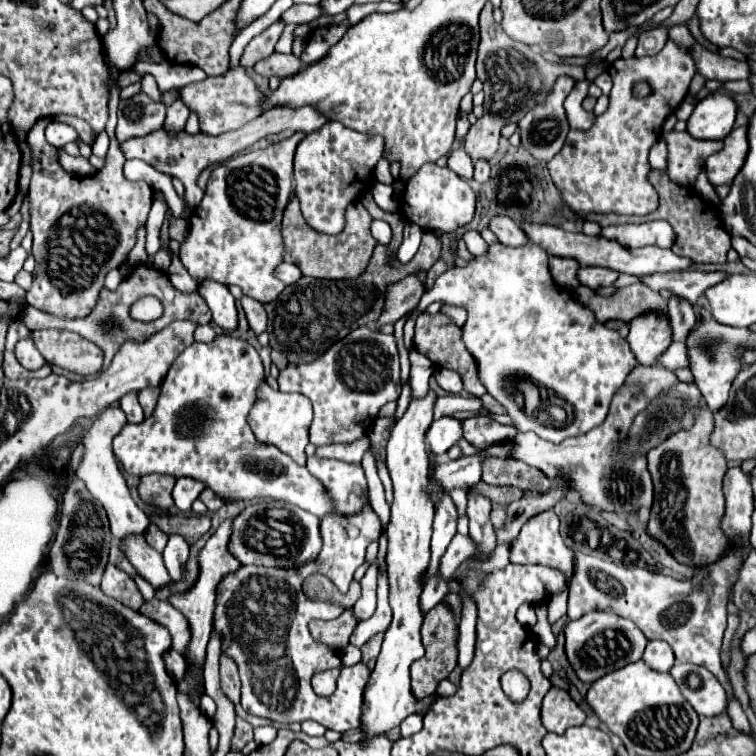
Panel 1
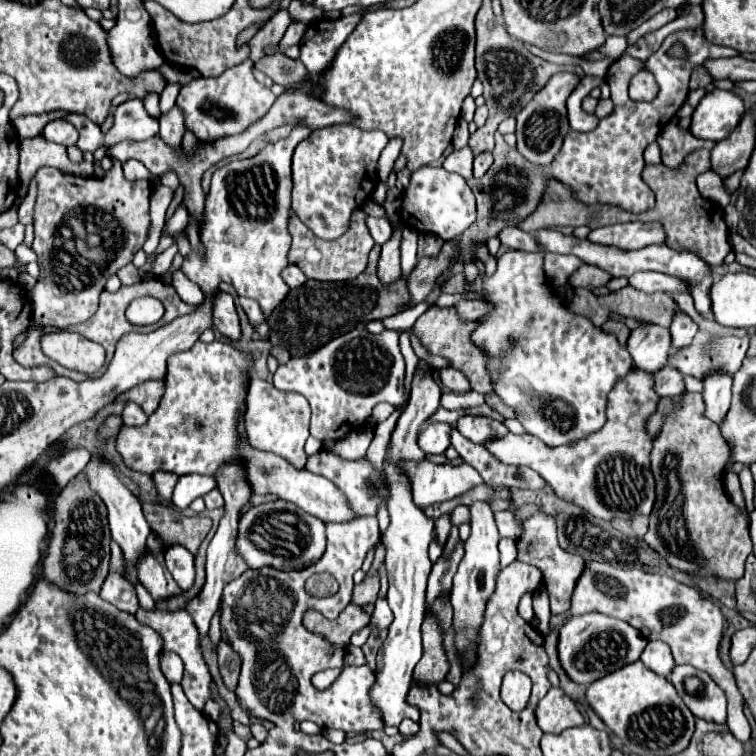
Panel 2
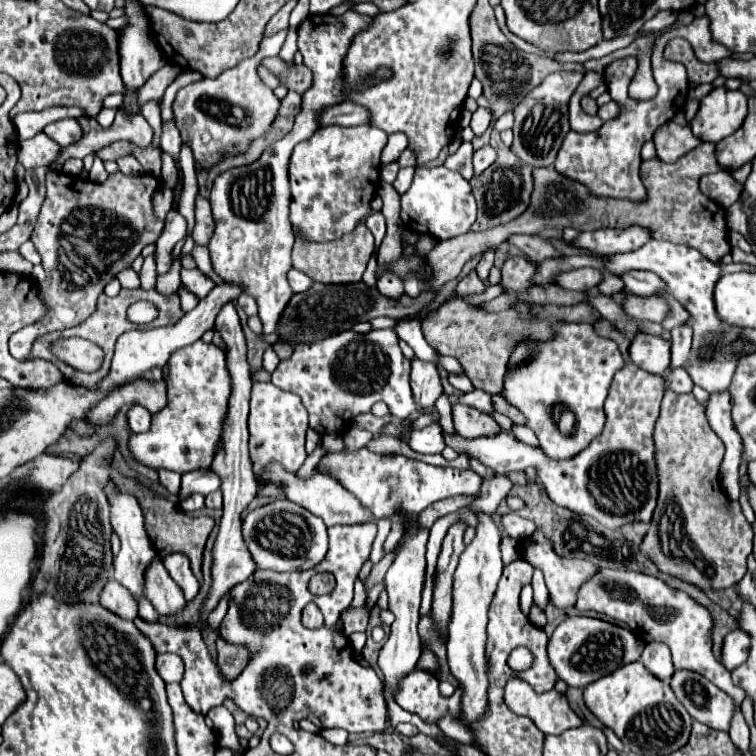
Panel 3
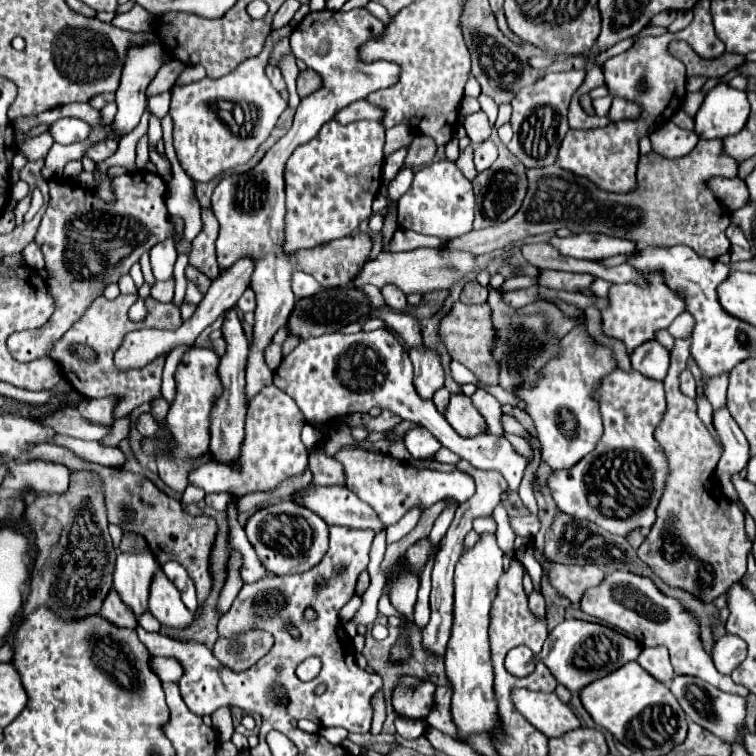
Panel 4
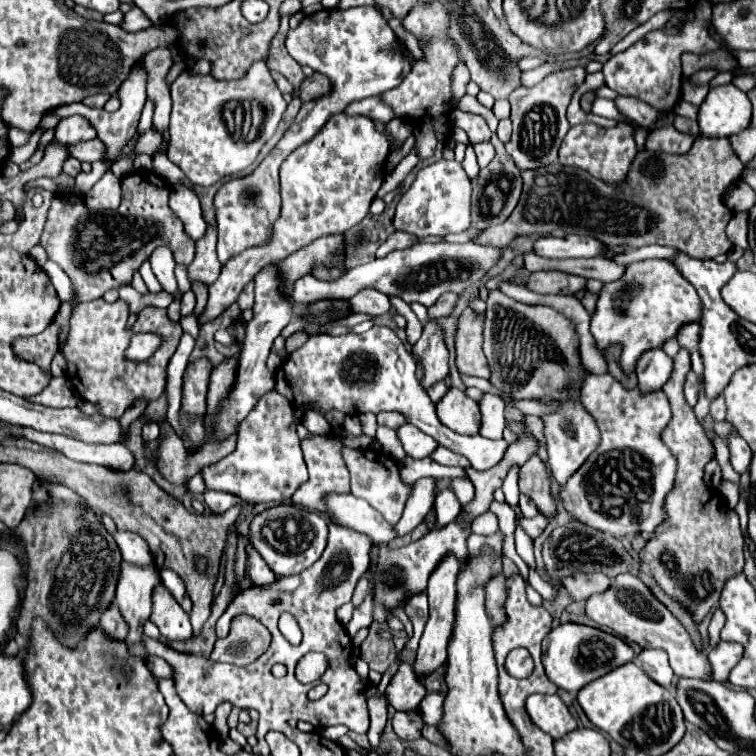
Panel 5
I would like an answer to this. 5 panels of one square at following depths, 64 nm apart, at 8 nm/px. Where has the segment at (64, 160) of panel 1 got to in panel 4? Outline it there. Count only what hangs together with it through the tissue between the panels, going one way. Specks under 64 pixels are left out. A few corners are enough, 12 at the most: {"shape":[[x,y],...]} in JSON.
{"shape":[[48,132],[26,140],[20,150],[28,160],[44,158],[52,144]]}

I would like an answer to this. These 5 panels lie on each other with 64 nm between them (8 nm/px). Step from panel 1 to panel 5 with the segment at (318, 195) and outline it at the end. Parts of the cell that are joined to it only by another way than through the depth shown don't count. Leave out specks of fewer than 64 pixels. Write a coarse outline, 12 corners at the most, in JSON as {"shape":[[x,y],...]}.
{"shape":[[332,114],[280,168],[268,242],[236,254],[198,324],[296,248],[362,222],[388,140]]}

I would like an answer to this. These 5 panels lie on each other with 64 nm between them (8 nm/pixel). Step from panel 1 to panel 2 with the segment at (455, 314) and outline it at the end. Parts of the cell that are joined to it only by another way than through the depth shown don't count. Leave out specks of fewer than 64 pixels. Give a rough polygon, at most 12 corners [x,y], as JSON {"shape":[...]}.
{"shape":[[482,302],[456,304],[462,320],[478,320],[492,306]]}

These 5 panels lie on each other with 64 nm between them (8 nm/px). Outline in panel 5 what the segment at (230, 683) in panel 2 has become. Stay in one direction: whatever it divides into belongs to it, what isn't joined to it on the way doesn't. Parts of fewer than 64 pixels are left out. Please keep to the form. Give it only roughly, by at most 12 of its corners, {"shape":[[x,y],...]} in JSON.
{"shape":[[236,616],[210,660],[246,666],[270,644],[252,616]]}

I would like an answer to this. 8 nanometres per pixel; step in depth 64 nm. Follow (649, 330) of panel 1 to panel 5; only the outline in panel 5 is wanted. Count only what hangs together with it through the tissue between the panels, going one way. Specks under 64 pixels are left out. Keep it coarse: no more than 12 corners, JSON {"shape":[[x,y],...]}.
{"shape":[[662,350],[646,352],[638,364],[638,390],[664,388],[674,370]]}

